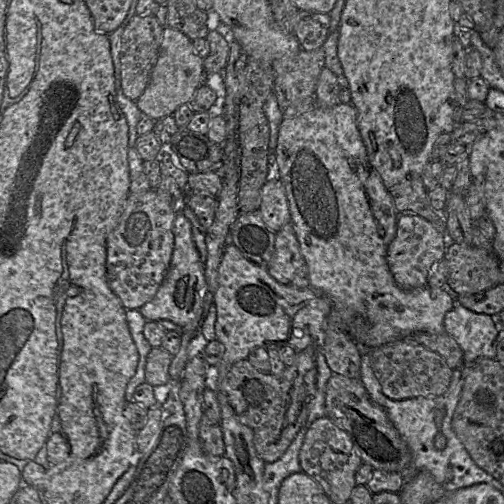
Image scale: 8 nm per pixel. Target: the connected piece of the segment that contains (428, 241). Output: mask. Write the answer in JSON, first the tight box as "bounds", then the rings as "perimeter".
{"bounds":[387,213,445,290],"perimeter":[[[397,213],[397,231],[387,249],[387,263],[398,286],[405,290],[426,286],[433,268],[444,258],[445,234],[417,214]]]}

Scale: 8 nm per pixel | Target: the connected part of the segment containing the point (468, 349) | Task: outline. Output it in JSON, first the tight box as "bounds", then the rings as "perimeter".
{"bounds":[444,303,500,369],"perimeter":[[[457,303],[446,313],[444,329],[463,351],[461,369],[478,358],[495,359],[496,339],[500,331],[497,317],[476,313]]]}

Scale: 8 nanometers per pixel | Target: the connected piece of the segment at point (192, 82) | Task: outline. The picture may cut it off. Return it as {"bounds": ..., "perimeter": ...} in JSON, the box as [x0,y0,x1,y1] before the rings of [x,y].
{"bounds":[135,27,203,120],"perimeter":[[[164,27],[159,54],[151,71],[150,81],[140,98],[135,101],[141,113],[153,120],[160,120],[188,104],[202,83],[203,59],[194,52],[192,40],[182,32]]]}

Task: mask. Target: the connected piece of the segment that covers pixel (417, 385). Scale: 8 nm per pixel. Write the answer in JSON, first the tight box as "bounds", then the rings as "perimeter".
{"bounds":[367,340,453,400],"perimeter":[[[396,340],[367,351],[382,392],[391,400],[441,396],[452,380],[453,370],[446,360],[413,340]]]}

